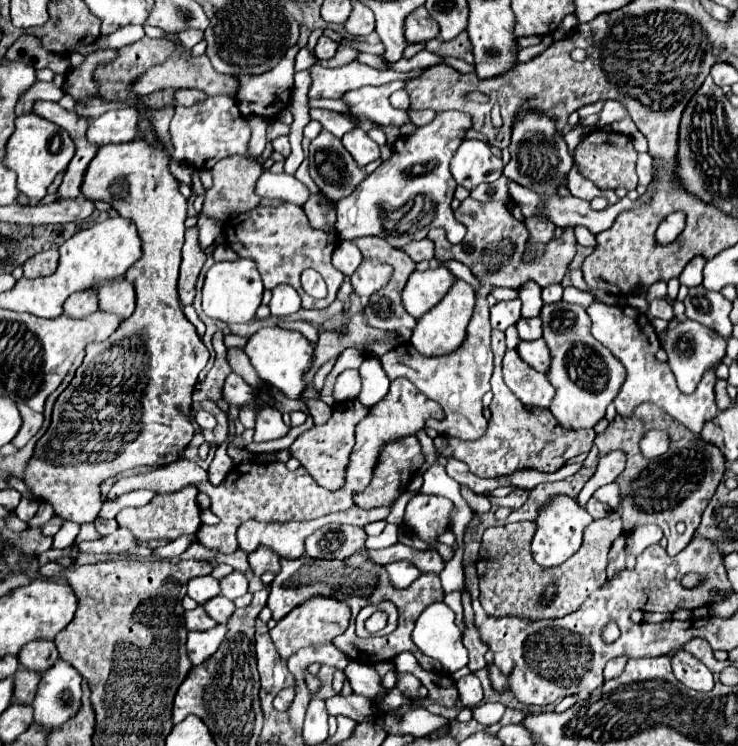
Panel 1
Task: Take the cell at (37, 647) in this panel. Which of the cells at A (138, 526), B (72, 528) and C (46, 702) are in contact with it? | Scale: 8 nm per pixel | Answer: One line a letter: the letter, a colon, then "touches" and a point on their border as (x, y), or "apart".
A: apart
B: apart
C: touches (51, 666)

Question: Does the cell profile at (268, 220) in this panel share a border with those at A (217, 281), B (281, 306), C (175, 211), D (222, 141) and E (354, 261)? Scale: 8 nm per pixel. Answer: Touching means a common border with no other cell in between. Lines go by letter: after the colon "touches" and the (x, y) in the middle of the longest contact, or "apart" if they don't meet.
A: touches (256, 269)
B: touches (294, 290)
C: apart
D: apart
E: touches (333, 264)

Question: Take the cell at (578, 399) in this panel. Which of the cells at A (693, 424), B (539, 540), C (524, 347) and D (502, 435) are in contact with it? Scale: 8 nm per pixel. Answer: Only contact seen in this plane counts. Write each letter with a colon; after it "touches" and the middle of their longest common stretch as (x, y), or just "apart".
A: touches (610, 352)
B: apart
C: touches (549, 353)
D: touches (561, 426)

